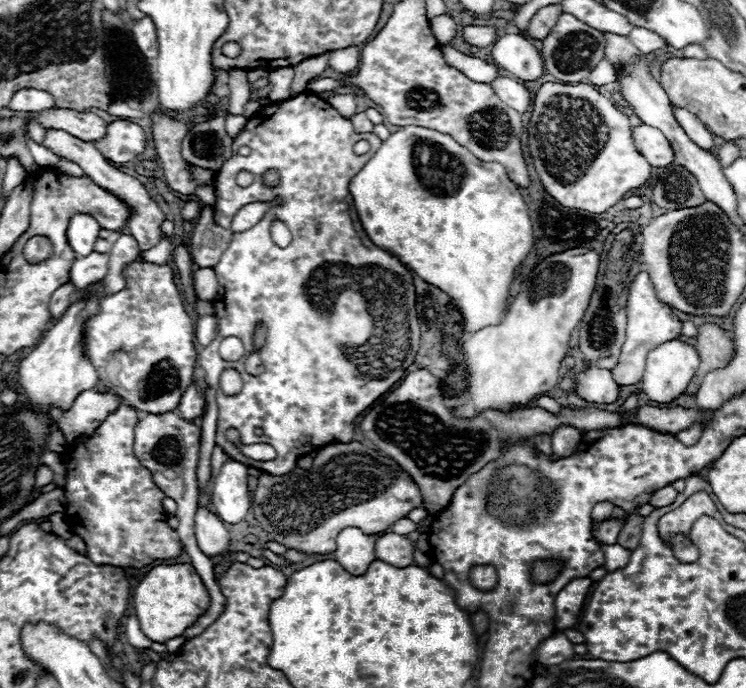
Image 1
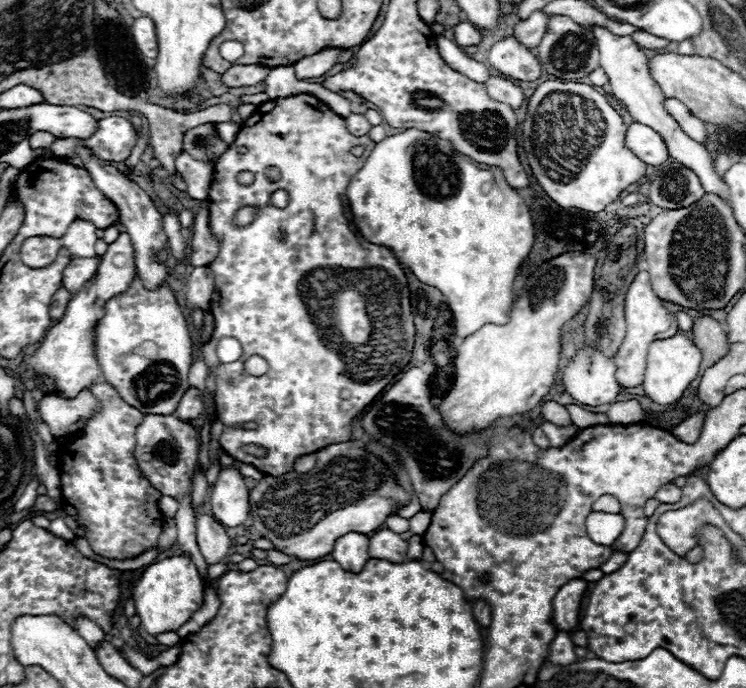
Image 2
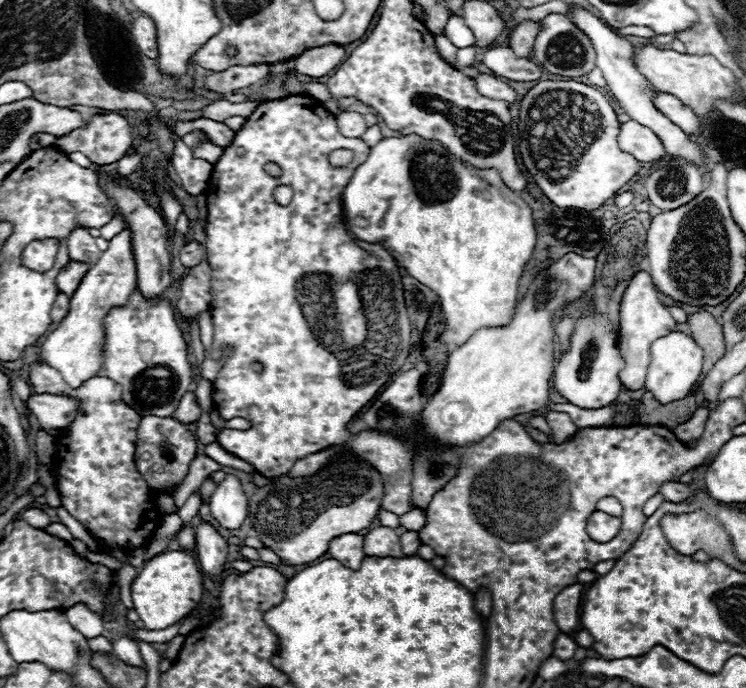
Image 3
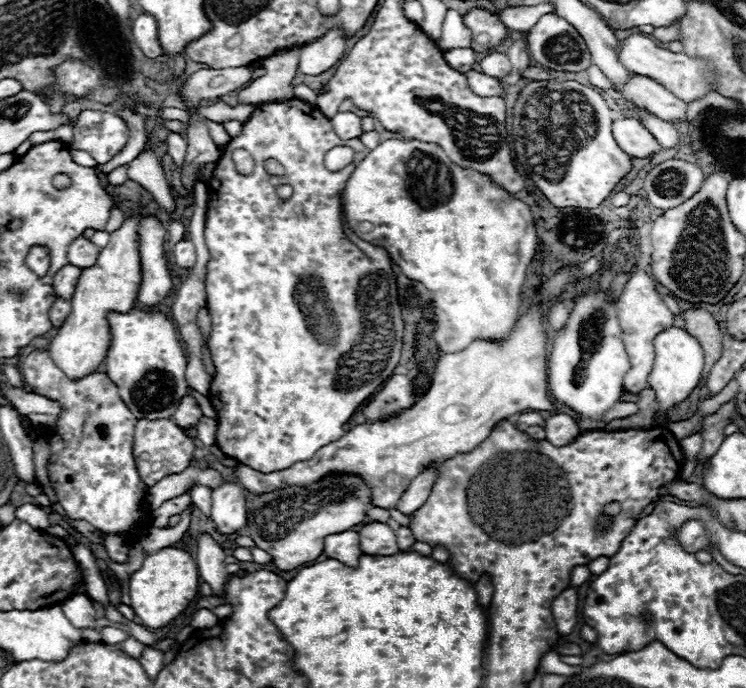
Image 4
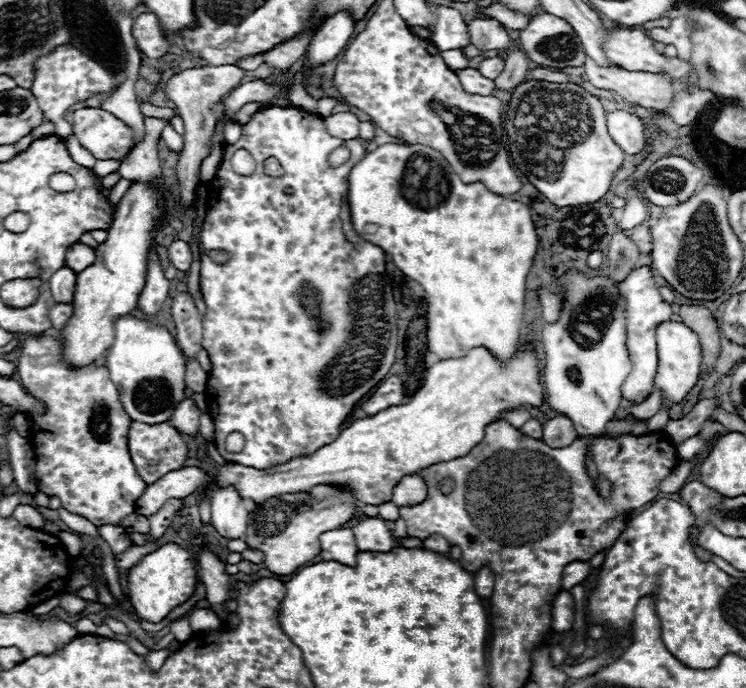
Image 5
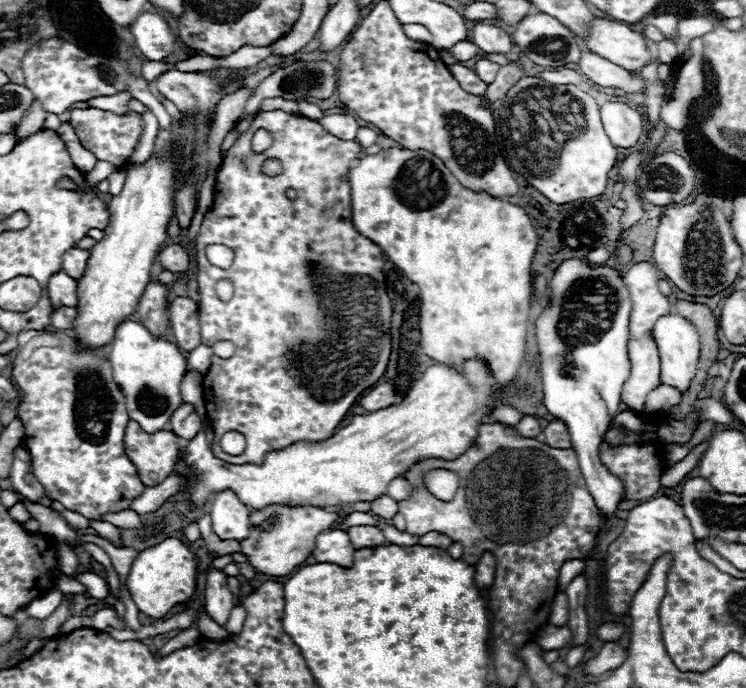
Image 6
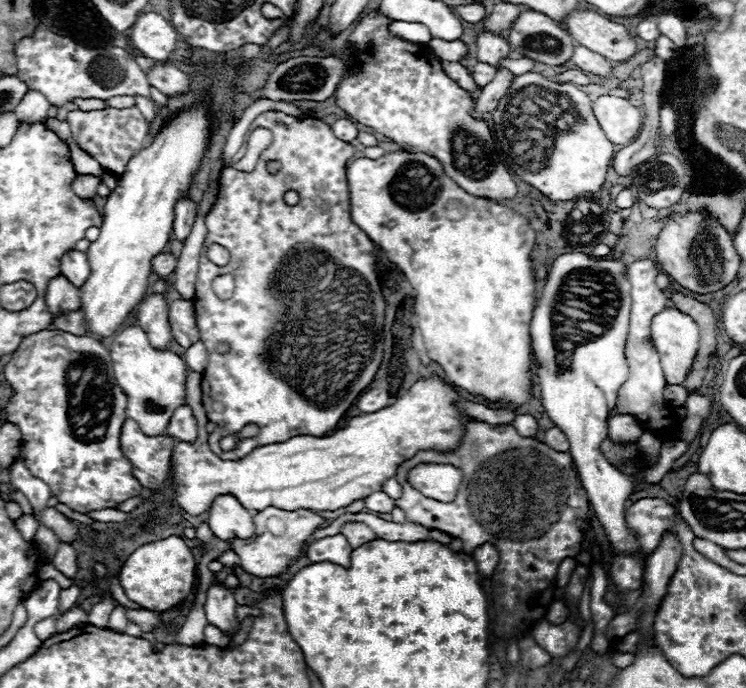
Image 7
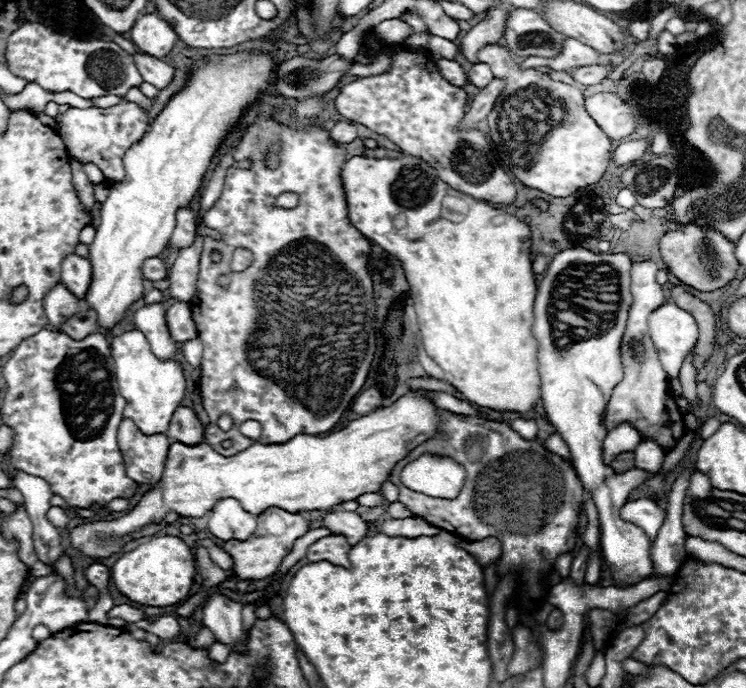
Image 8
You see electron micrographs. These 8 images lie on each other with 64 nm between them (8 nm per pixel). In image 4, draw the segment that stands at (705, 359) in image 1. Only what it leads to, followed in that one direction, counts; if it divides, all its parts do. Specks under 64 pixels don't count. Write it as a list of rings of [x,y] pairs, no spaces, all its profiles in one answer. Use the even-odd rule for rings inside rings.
[[[686,310],[682,312],[682,318],[686,322],[686,330],[696,336],[700,346],[704,348],[706,366],[704,372],[710,372],[712,364],[722,356],[722,330],[714,316],[708,310]]]

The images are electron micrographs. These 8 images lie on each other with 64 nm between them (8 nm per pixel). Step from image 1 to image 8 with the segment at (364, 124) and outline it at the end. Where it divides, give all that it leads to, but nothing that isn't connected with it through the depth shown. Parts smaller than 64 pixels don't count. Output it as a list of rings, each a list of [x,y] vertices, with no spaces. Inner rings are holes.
[[[336,122],[336,126],[330,130],[330,136],[338,144],[348,144],[348,142],[352,142],[352,140],[358,138],[356,126],[352,122]]]

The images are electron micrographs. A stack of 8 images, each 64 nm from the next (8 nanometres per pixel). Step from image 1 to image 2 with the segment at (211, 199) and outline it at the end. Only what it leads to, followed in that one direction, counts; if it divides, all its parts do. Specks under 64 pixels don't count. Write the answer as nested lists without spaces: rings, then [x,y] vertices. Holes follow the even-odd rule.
[[[182,152],[176,160],[176,168],[182,174],[186,186],[188,186],[188,194],[196,200],[208,200],[208,192],[210,192],[210,182],[212,182],[212,164],[200,164],[198,160],[192,160],[192,156],[188,156],[186,152]]]

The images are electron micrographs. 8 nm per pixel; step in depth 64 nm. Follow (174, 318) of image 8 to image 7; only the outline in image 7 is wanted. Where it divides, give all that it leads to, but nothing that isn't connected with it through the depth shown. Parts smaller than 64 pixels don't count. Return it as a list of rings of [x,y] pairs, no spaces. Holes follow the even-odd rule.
[[[182,298],[174,300],[168,310],[168,320],[170,320],[172,336],[180,346],[188,348],[200,340],[196,312],[194,312],[194,300],[182,300]]]

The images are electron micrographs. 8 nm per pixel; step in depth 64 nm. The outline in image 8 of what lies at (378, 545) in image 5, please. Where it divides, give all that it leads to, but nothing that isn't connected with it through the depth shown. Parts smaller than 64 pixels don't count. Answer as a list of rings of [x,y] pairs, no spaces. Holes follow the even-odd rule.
[[[332,510],[332,514],[328,514],[324,522],[326,522],[326,528],[330,528],[334,534],[340,532],[342,536],[346,536],[350,546],[356,546],[370,532],[366,522],[356,512],[338,512],[338,510]]]

